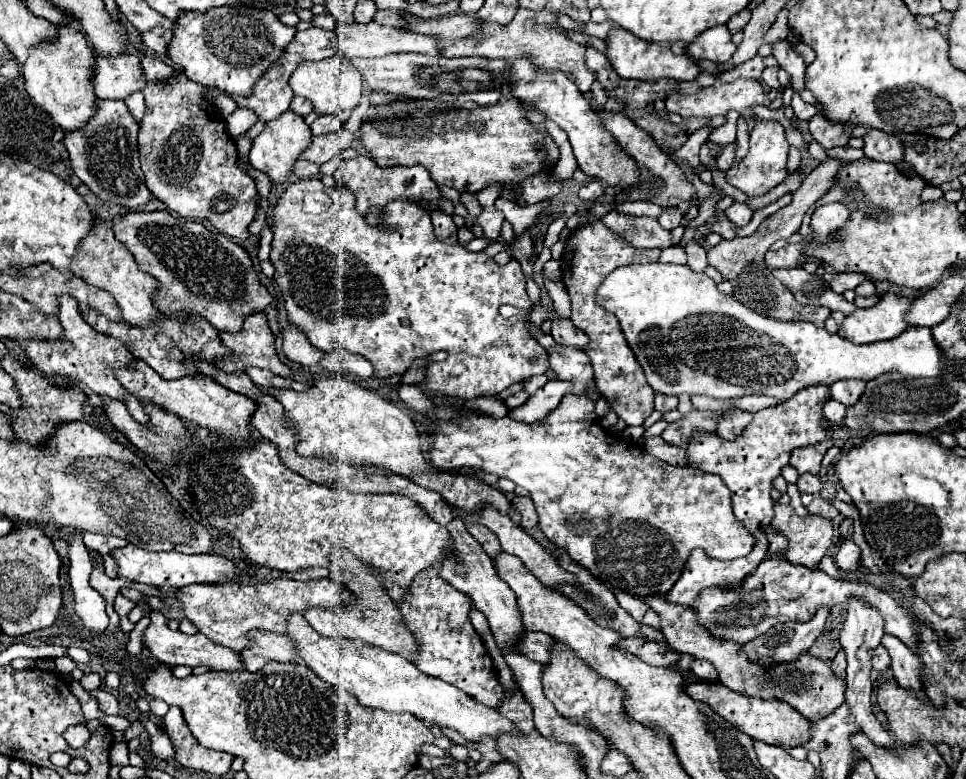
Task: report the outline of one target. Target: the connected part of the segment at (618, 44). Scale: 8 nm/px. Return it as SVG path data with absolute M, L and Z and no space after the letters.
M613 26L609 30L609 34L605 38L605 44L607 44L605 56L609 58L611 66L615 68L615 72L621 78L645 78L645 80L657 80L657 78L673 78L673 80L675 78L687 78L687 80L693 80L699 74L697 64L687 54L675 56L667 44L639 40L637 36L633 36L631 32L627 32L627 30L619 28L619 26Z

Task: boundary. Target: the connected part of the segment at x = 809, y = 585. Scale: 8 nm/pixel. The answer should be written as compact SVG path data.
M773 530L767 534L769 540L769 552L767 558L759 564L759 568L747 578L747 582L741 582L741 586L733 592L721 592L721 590L705 590L697 602L693 604L693 610L697 612L697 618L703 626L707 626L709 632L713 632L717 638L723 640L737 640L737 642L749 642L761 634L765 634L769 628L781 622L807 622L811 620L817 606L835 606L845 602L849 596L857 596L871 606L877 606L881 610L881 616L885 620L885 632L893 634L913 654L921 652L921 638L919 638L919 624L897 604L897 600L873 584L867 582L845 582L835 580L827 576L821 570L811 570L805 566L791 564L785 554L789 540L785 534Z

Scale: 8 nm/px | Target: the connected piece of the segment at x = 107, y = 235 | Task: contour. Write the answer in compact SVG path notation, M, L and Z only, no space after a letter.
M99 218L95 230L81 242L77 256L71 262L71 270L87 284L107 290L131 326L151 326L153 320L161 318L159 308L153 304L153 290L157 290L157 280L139 270L133 254L129 254L129 250L125 250L125 246L113 238L113 230L105 224L105 220Z

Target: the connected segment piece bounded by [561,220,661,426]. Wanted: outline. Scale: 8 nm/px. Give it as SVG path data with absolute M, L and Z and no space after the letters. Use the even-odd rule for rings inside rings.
M597 220L593 224L579 226L569 236L565 258L561 258L563 284L571 296L571 322L573 326L577 326L589 336L589 344L585 352L591 358L591 364L595 370L597 390L601 392L603 398L611 402L611 408L629 426L641 426L645 418L653 412L655 392L645 382L645 374L641 374L641 366L637 366L637 358L633 358L633 350L629 350L625 336L621 334L617 316L609 314L601 304L597 304L595 292L605 280L605 276L615 268L627 266L627 264L657 262L659 254L661 254L659 248L643 250L643 248L631 246L621 234L609 230L601 220Z

